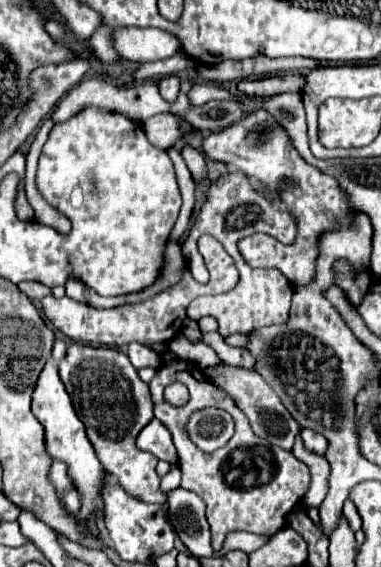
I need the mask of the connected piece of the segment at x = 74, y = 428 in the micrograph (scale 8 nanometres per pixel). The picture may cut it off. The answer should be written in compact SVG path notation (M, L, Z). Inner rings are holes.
M52 359L46 361L46 365L44 365L44 369L42 369L42 373L40 373L38 381L36 381L36 389L34 389L34 395L32 395L32 413L44 425L48 453L54 459L64 461L68 465L68 475L70 475L70 479L74 481L74 485L78 487L78 491L82 495L82 509L78 513L78 521L90 533L98 535L100 529L102 529L102 521L100 521L100 515L98 515L96 499L100 495L100 485L104 483L106 471L100 465L100 461L96 457L96 451L92 449L92 443L86 437L84 423L76 417L76 411L72 407L70 395L66 393L64 383L58 377L58 367L56 367L56 363Z

